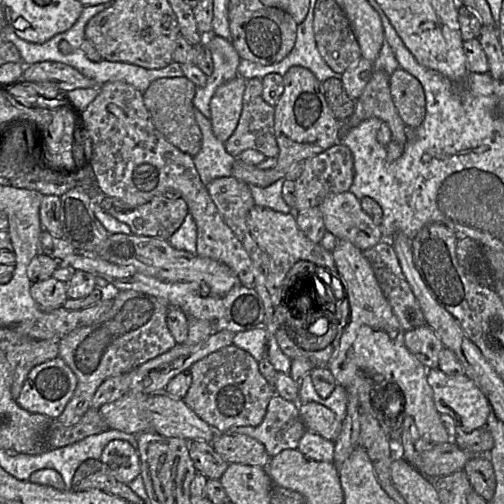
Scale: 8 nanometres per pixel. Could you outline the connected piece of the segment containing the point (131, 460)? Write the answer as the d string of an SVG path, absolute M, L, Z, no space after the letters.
M114 440L108 443L100 460L122 483L129 484L140 476L141 468L138 451L127 441Z

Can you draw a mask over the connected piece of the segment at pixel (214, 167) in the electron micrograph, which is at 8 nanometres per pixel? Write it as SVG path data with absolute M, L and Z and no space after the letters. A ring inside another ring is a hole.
M194 108L194 115L202 135L199 152L193 157L201 181L207 186L219 177L229 177L235 157L229 154L224 143L213 133L210 120Z

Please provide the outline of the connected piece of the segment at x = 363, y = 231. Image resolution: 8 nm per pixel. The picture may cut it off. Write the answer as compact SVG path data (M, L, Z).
M351 192L330 195L318 206L322 212L326 230L337 240L348 241L362 251L372 248L384 240L384 233L380 225L376 225L372 218L365 213L360 200Z

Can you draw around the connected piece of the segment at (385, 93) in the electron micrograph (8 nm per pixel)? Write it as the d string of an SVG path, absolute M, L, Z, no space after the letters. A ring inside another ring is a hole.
M375 70L363 93L356 100L354 112L343 122L343 128L358 126L369 118L379 118L385 122L392 133L392 140L399 145L407 142L406 124L400 118L390 93L390 75Z

